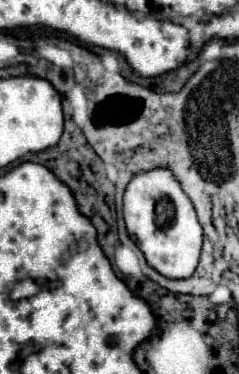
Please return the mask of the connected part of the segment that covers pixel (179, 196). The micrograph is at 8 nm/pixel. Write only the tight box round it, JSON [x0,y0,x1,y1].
[123,169,203,279]

